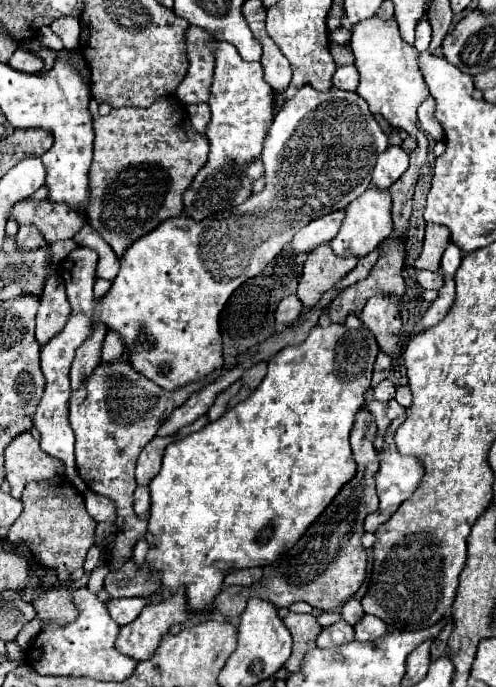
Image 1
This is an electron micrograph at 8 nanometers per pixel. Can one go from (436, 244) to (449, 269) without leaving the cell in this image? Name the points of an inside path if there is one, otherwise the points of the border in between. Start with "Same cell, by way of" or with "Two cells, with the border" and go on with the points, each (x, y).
Two cells, with the border (440, 271), (440, 262), (443, 253), (452, 242)

